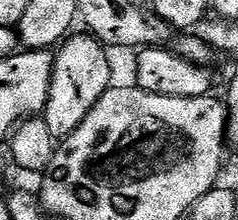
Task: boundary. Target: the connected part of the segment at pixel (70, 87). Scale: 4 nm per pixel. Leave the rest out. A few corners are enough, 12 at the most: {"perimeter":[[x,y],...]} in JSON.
{"perimeter":[[88,32],[53,59],[43,119],[70,137],[114,84],[110,50]]}

